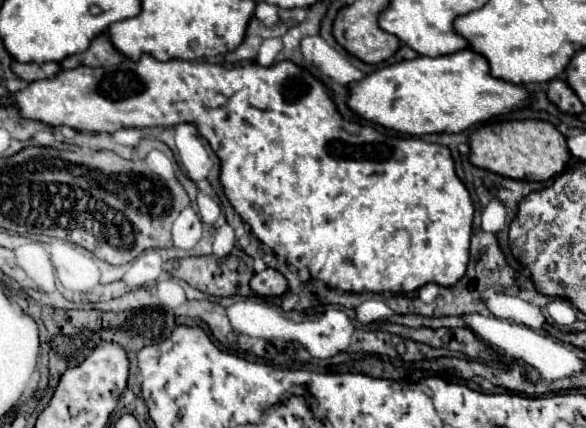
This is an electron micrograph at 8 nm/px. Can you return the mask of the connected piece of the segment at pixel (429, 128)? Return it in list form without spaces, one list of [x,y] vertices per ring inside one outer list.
[[[469,48],[453,52],[453,54],[437,56],[437,58],[417,56],[415,60],[403,60],[403,62],[379,68],[357,82],[351,82],[347,88],[349,88],[347,106],[359,118],[379,124],[387,130],[409,134],[409,136],[423,136],[423,134],[435,134],[435,132],[447,132],[447,134],[463,132],[471,126],[487,122],[489,118],[497,114],[507,114],[509,110],[523,106],[529,98],[529,92],[525,88],[493,78],[489,74],[487,60]]]

